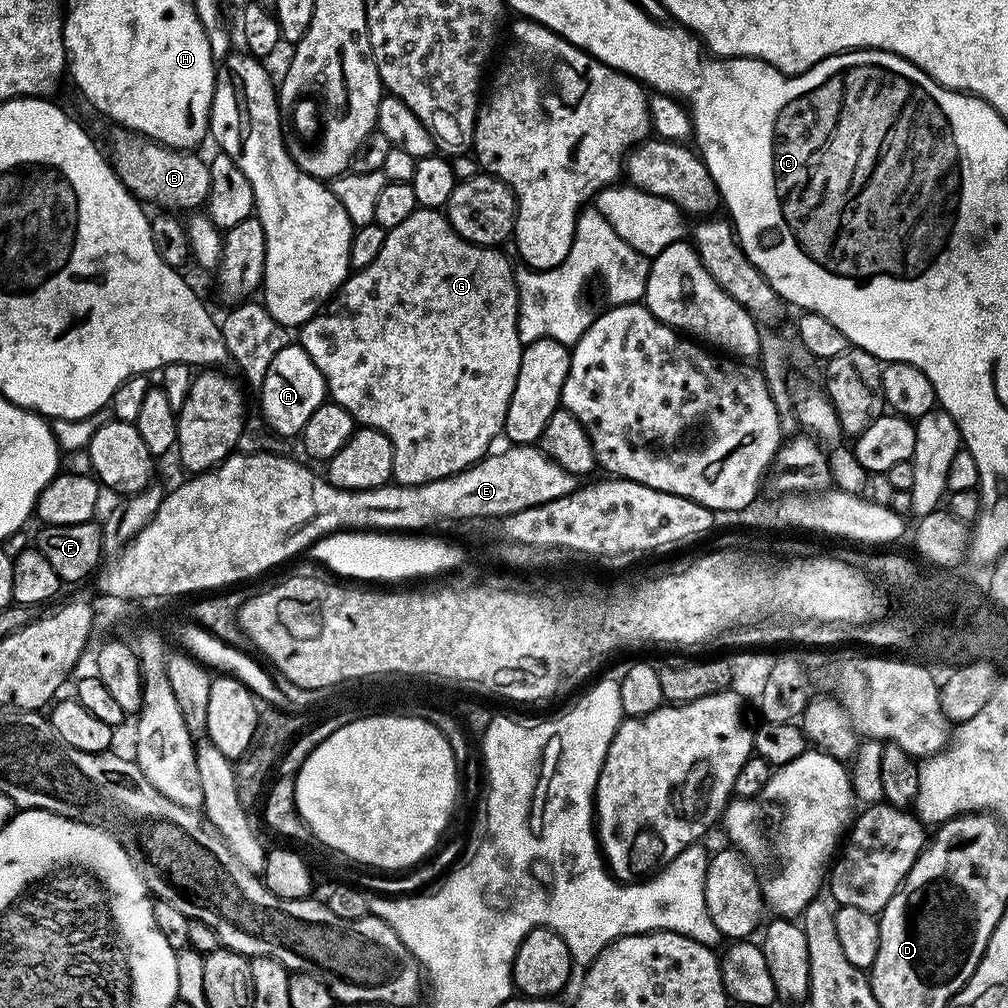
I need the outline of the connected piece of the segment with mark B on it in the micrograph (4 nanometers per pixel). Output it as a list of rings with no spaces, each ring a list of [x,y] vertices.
[[[113,127],[113,132],[108,136],[108,144],[112,147],[110,151],[110,163],[116,172],[117,178],[132,191],[133,196],[141,202],[149,205],[161,204],[164,210],[180,210],[176,208],[192,208],[188,210],[200,210],[207,205],[208,195],[210,194],[210,170],[209,161],[203,160],[192,150],[183,148],[167,148],[164,144],[157,144],[147,138],[139,138],[137,135],[119,127]]]

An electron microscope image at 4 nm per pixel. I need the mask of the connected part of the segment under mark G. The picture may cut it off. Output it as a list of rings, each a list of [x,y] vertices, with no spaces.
[[[417,206],[414,214],[406,218],[406,222],[385,231],[378,258],[374,258],[370,266],[353,271],[340,287],[340,291],[329,299],[326,307],[299,329],[298,343],[304,347],[306,354],[310,354],[310,358],[314,358],[314,366],[322,370],[331,403],[345,408],[355,418],[357,425],[376,428],[390,438],[394,446],[392,480],[397,484],[425,484],[455,476],[457,472],[463,472],[465,468],[477,464],[489,455],[496,435],[499,437],[503,433],[506,410],[510,406],[520,369],[522,345],[518,330],[520,295],[514,264],[500,251],[499,247],[484,248],[480,244],[466,242],[452,229],[443,211]]]

